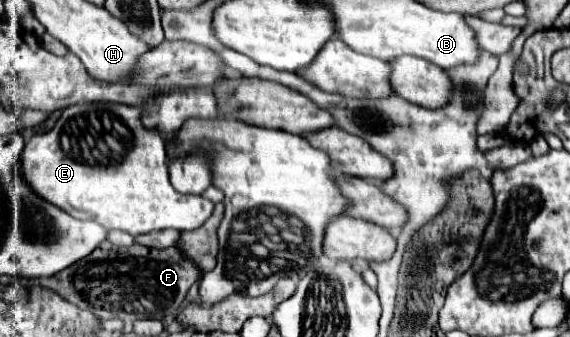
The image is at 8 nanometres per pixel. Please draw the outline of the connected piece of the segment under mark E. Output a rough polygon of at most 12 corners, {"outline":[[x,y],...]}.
{"outline":[[132,105],[66,107],[26,143],[32,189],[134,237],[190,231],[172,187]]}

